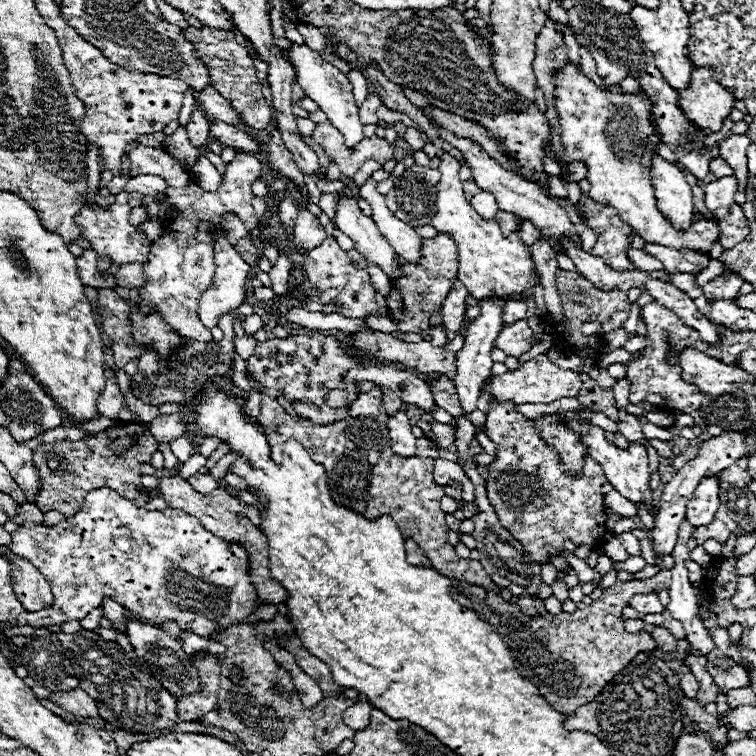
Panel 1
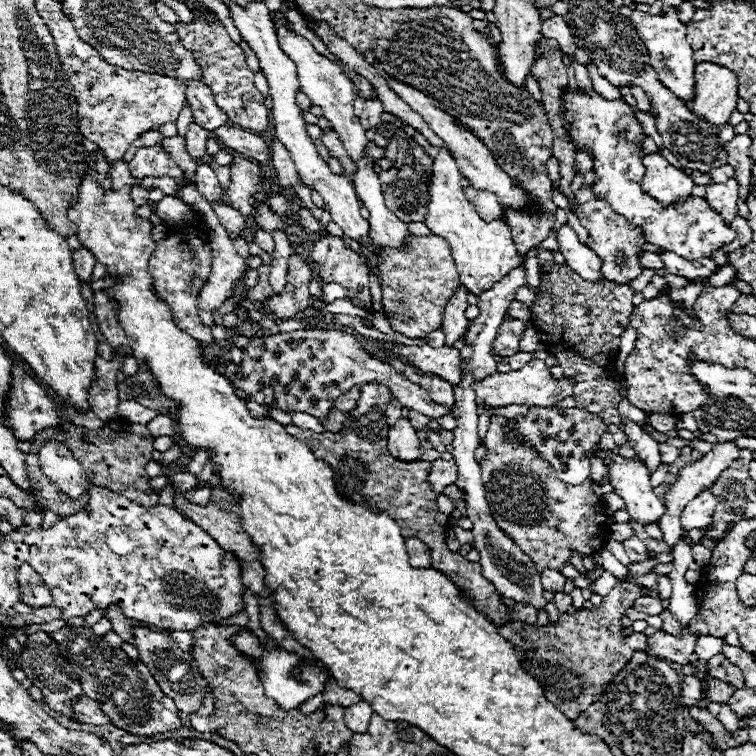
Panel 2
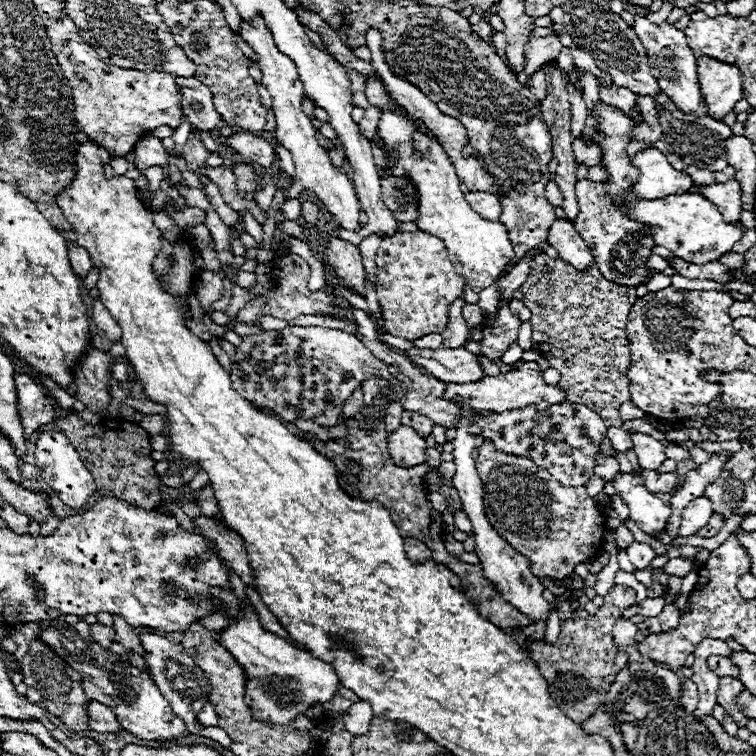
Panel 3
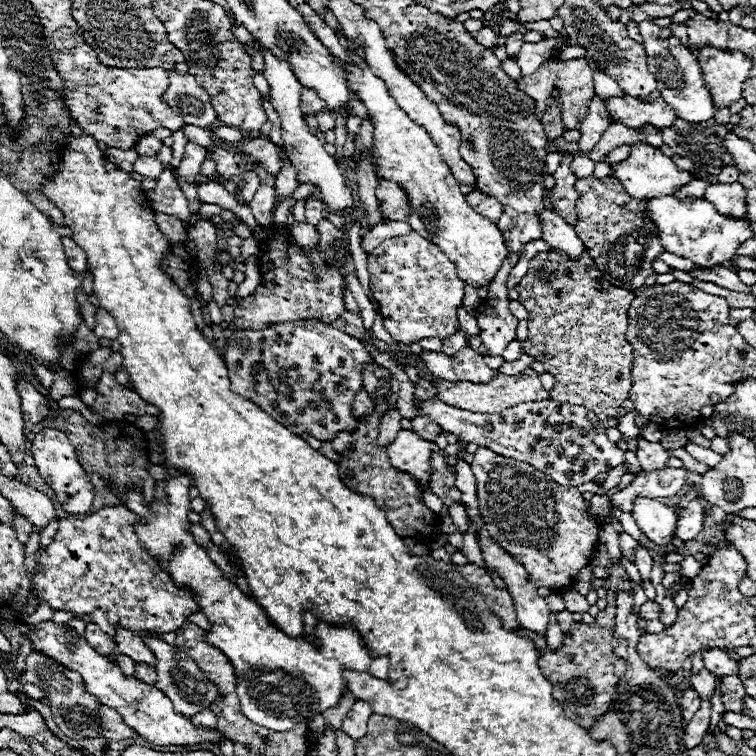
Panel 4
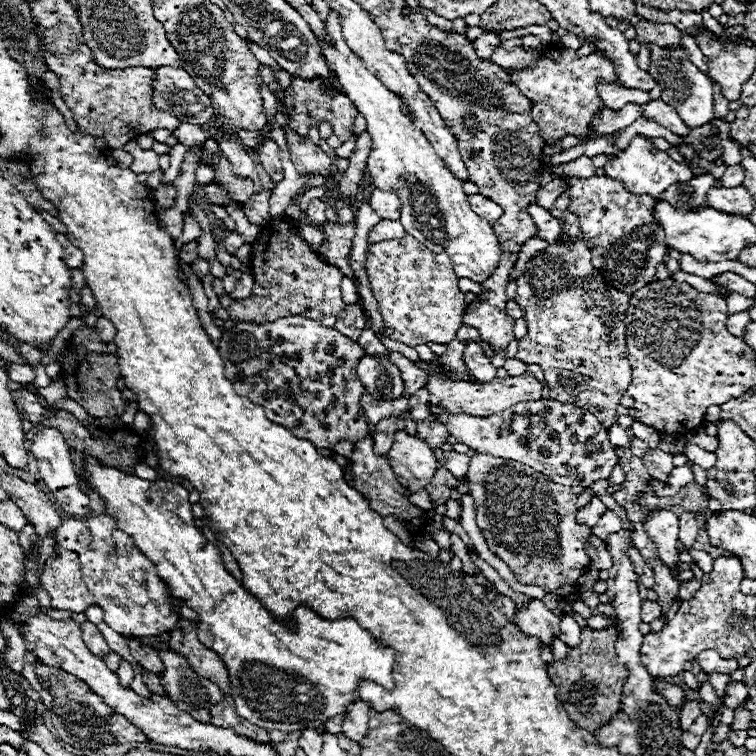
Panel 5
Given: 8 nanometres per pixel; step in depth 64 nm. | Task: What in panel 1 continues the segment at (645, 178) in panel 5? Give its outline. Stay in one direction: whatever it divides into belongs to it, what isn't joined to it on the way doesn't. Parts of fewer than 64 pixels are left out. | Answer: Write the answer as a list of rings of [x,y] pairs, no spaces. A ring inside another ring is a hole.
[[[654,156],[650,166],[650,182],[654,186],[656,204],[676,228],[688,228],[694,212],[692,188],[684,172],[660,156]]]

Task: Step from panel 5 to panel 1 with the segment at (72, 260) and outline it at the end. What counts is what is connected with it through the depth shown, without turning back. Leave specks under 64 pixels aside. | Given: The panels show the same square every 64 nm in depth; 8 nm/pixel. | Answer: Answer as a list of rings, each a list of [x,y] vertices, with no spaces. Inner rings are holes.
[[[84,250],[82,256],[76,258],[76,262],[78,262],[78,274],[86,286],[92,286],[92,288],[114,288],[116,286],[116,280],[112,274],[106,274],[106,276],[98,274],[98,268],[96,268],[98,256],[94,250]]]

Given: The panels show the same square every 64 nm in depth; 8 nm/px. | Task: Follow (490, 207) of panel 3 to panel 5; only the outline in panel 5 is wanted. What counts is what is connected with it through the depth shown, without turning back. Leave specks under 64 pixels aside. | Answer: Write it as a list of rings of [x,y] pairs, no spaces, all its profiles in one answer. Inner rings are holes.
[[[472,194],[472,196],[468,196],[468,200],[470,200],[472,210],[474,210],[480,218],[486,218],[490,224],[494,224],[494,222],[504,214],[502,208],[500,208],[496,202],[492,202],[490,198],[486,198],[486,196],[482,196],[482,194]]]

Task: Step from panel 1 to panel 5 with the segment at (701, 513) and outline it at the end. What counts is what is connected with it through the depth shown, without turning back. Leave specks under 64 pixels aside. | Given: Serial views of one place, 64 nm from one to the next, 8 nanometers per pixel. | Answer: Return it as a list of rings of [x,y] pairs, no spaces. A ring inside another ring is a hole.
[[[684,512],[682,516],[680,516],[680,534],[678,534],[678,538],[680,538],[680,542],[684,544],[684,548],[692,548],[692,544],[696,542],[696,538],[698,538],[698,522],[696,522],[696,518],[694,518],[694,514],[688,514],[688,512]]]

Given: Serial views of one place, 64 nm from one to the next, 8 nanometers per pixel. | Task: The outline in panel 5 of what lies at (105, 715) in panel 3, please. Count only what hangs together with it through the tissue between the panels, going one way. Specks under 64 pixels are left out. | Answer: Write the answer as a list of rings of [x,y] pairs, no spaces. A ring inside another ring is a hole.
[[[112,714],[110,720],[110,734],[118,742],[150,742],[134,724],[130,724],[122,714]]]

